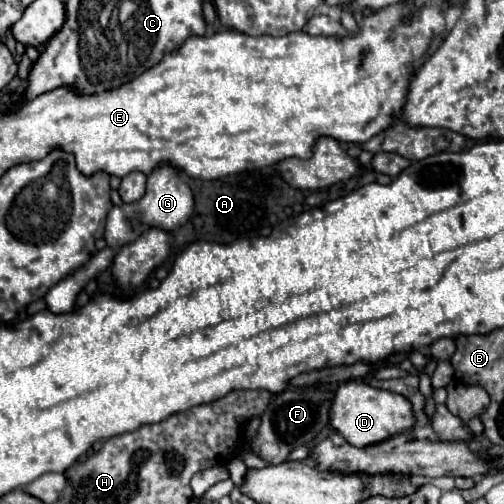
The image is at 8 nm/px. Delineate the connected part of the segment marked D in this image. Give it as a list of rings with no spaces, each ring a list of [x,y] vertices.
[[[348,380],[338,386],[336,398],[332,400],[332,414],[328,420],[328,426],[334,432],[342,434],[346,438],[346,442],[356,448],[364,448],[364,446],[382,442],[386,438],[394,436],[396,432],[414,434],[414,424],[416,424],[416,420],[412,414],[412,406],[404,396],[388,392],[388,390],[372,388],[372,386],[368,386],[364,382],[356,382],[356,380]]]

